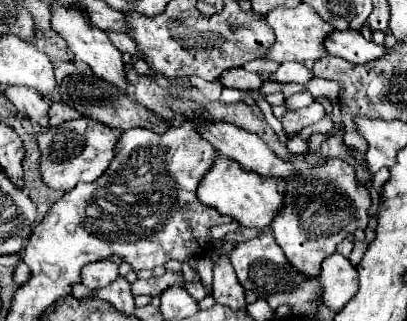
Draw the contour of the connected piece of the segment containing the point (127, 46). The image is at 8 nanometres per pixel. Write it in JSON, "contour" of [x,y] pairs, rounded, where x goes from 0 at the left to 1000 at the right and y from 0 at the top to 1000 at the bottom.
{"contour":[[[265,100],[265,109],[273,131],[297,165],[314,162],[324,174],[339,174],[354,184],[349,159],[344,159],[334,134],[329,134],[322,115],[314,112],[310,103]]]}

